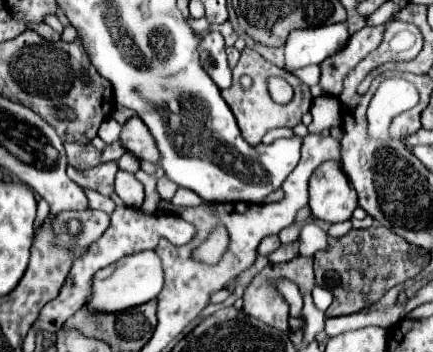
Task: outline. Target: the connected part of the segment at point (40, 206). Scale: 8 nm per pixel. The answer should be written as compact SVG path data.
M40 199L37 203L37 214L34 221L34 232L36 233L41 229L41 225L47 218L50 212L50 207L44 199Z

